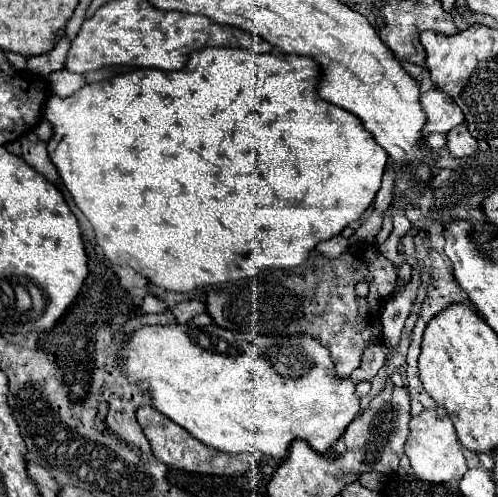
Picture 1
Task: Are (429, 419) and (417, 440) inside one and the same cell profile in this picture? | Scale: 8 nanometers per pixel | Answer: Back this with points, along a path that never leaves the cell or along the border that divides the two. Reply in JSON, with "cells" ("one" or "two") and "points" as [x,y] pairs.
{"cells":"one","points":[[424,438]]}

